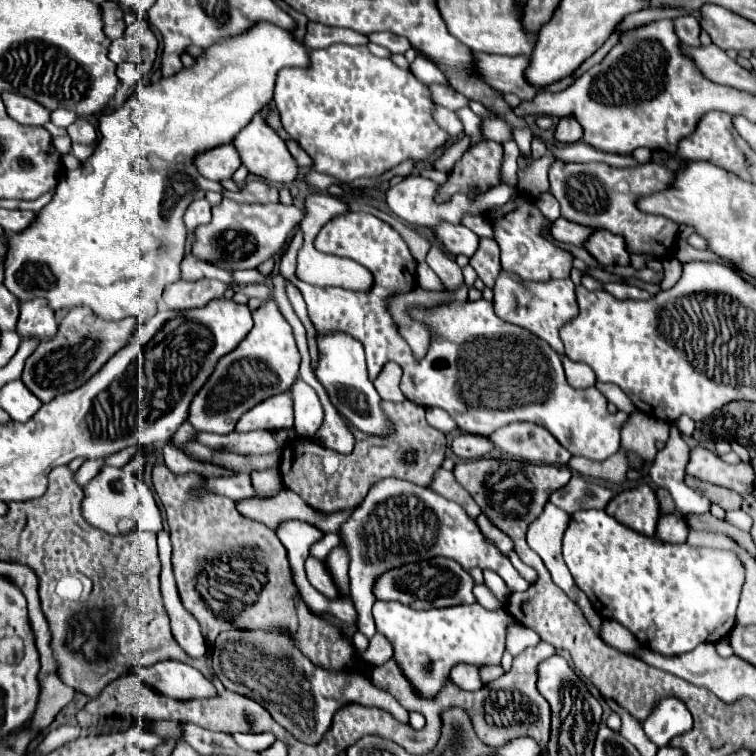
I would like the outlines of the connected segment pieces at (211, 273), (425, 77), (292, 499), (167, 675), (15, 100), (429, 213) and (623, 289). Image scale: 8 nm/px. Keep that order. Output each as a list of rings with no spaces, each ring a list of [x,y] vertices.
[[[188,253],[180,265],[180,279],[182,281],[198,281],[202,277],[206,279],[218,279],[222,283],[230,283],[232,281],[232,273],[218,269],[216,265],[210,265],[206,261],[198,261],[198,257],[194,257],[192,253]]]
[[[416,57],[416,61],[410,65],[410,71],[424,83],[424,85],[432,85],[432,83],[444,83],[448,85],[446,77],[442,75],[442,71],[432,63],[428,61],[426,57]]]
[[[285,487],[272,498],[239,501],[236,503],[236,508],[242,515],[256,519],[268,525],[270,529],[274,529],[274,525],[278,525],[278,521],[282,519],[284,521],[302,519],[302,521],[310,521],[312,525],[316,525],[322,517],[322,513],[318,513],[314,507],[302,501],[294,491]]]
[[[160,661],[150,667],[136,667],[132,673],[159,693],[175,699],[202,699],[214,697],[216,693],[214,685],[198,669],[178,661]]]
[[[4,91],[2,101],[6,105],[6,113],[22,125],[44,125],[50,121],[50,111],[28,97]]]
[[[408,175],[404,177],[398,185],[390,187],[388,193],[386,193],[386,203],[390,207],[390,211],[404,219],[406,223],[410,225],[418,225],[418,227],[436,227],[438,223],[442,221],[448,221],[448,223],[454,223],[458,225],[462,215],[464,213],[472,213],[472,215],[484,215],[486,209],[490,207],[496,207],[496,205],[504,205],[504,201],[510,201],[512,197],[512,189],[506,187],[506,185],[498,185],[498,187],[492,187],[490,193],[484,193],[480,199],[476,199],[474,203],[468,201],[468,197],[464,193],[454,193],[450,197],[450,203],[436,203],[436,195],[438,195],[438,189],[440,185],[434,183],[432,179],[428,177],[422,177],[422,175]]]
[[[606,283],[604,291],[616,299],[648,299],[650,297],[650,293],[640,287],[630,287],[630,285],[620,285],[620,283]]]

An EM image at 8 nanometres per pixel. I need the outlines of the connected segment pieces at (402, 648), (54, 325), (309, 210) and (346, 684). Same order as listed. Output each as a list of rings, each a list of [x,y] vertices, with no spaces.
[[[376,601],[374,619],[380,633],[394,645],[394,659],[422,697],[434,697],[456,663],[496,665],[502,659],[506,631],[516,619],[506,607],[488,611],[478,603],[418,611],[398,601]]]
[[[36,297],[20,305],[18,333],[22,337],[36,335],[40,341],[46,341],[54,337],[54,331],[58,331],[58,321],[54,311],[48,307],[46,299]]]
[[[328,193],[308,195],[304,201],[304,219],[302,219],[304,241],[312,241],[316,237],[316,231],[320,231],[322,225],[330,221],[330,217],[346,211],[348,211],[348,205]]]
[[[236,629],[220,633],[212,655],[216,675],[228,689],[258,701],[286,731],[290,731],[302,743],[318,743],[330,727],[334,711],[350,701],[386,709],[394,713],[398,721],[408,723],[408,711],[394,695],[376,687],[370,677],[362,673],[346,675],[312,663],[300,653],[300,649],[292,645],[292,639],[284,631]]]

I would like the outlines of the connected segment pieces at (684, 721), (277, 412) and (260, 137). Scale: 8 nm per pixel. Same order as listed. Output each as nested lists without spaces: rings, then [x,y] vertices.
[[[666,697],[654,705],[652,713],[644,719],[642,725],[646,735],[658,747],[664,747],[676,735],[686,733],[686,729],[692,725],[692,715],[688,707],[684,705],[684,701],[676,697]]]
[[[280,393],[246,411],[236,425],[236,431],[254,431],[254,429],[278,431],[290,429],[292,425],[294,425],[292,397],[290,393]]]
[[[258,113],[258,117],[254,117],[240,133],[238,133],[238,137],[234,139],[234,145],[236,145],[236,149],[238,149],[238,153],[240,153],[240,157],[242,157],[242,165],[250,171],[250,173],[254,173],[254,175],[258,175],[258,177],[262,177],[262,179],[266,179],[266,181],[274,181],[274,183],[292,183],[294,179],[296,179],[296,175],[298,175],[298,163],[296,163],[296,159],[290,155],[290,151],[286,149],[286,143],[284,143],[284,139],[280,139],[278,137],[278,133],[272,129],[272,127],[268,127],[266,125],[266,121],[264,121],[264,117]]]

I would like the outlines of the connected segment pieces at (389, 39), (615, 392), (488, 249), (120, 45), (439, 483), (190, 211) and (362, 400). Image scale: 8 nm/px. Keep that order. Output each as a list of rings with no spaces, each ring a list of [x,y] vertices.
[[[372,33],[372,35],[368,35],[368,39],[376,45],[390,49],[392,53],[406,53],[410,49],[410,41],[406,41],[406,37],[394,35],[394,33]]]
[[[597,381],[595,386],[619,411],[629,414],[635,410],[635,406],[628,396],[617,385]]]
[[[480,239],[478,253],[470,257],[470,265],[476,269],[478,277],[484,281],[486,287],[492,287],[502,271],[502,267],[498,265],[498,257],[500,257],[498,245],[494,245],[492,239]]]
[[[140,29],[134,35],[124,35],[116,41],[112,41],[110,45],[110,61],[124,63],[124,61],[132,61],[132,63],[154,63],[156,59],[156,49],[158,49],[158,39],[154,37],[154,33],[150,29]]]
[[[436,471],[430,489],[434,489],[434,493],[440,493],[450,501],[456,501],[468,513],[468,517],[476,519],[480,515],[476,501],[470,497],[470,493],[466,493],[466,489],[462,489],[462,485],[458,485],[458,481],[450,471]]]
[[[198,199],[194,203],[190,203],[190,207],[184,213],[184,223],[188,227],[188,231],[192,231],[198,225],[206,225],[210,223],[210,203],[206,199]]]
[[[330,333],[326,337],[318,337],[316,341],[318,341],[318,351],[320,351],[316,379],[326,387],[336,409],[362,433],[376,435],[376,437],[392,435],[394,423],[382,411],[382,407],[380,407],[382,397],[378,395],[372,381],[368,379],[362,345],[358,341],[354,341],[350,335],[340,335],[340,333]]]

